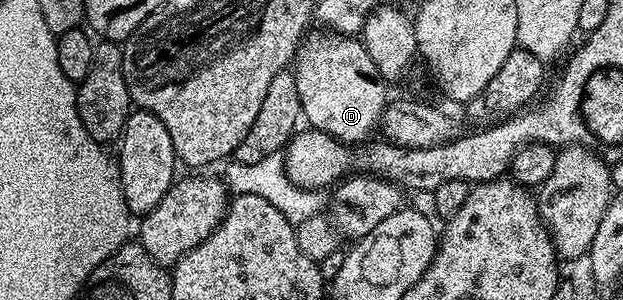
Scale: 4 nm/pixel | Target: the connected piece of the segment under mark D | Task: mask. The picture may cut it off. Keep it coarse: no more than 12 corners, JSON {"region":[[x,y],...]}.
{"region":[[310,32],[291,65],[304,120],[368,142],[387,82],[356,36]]}

